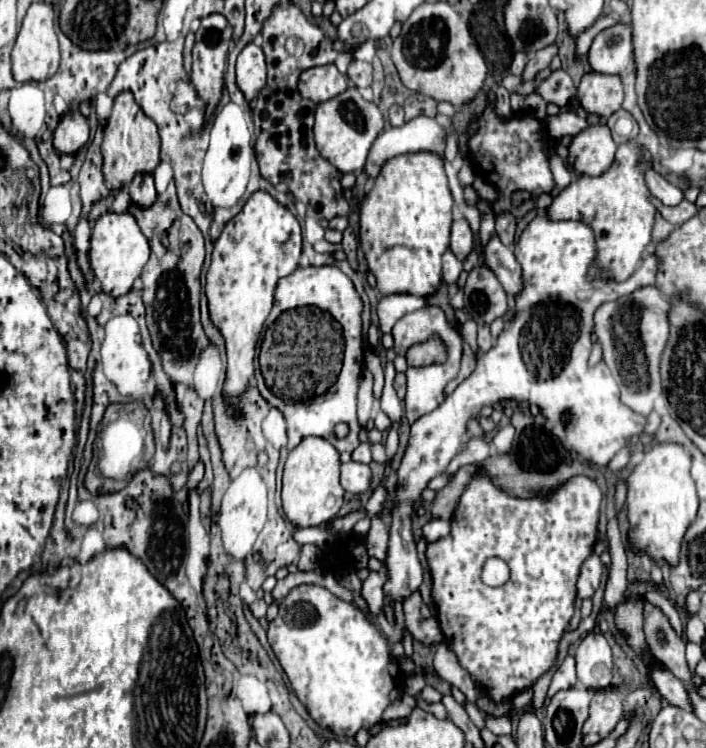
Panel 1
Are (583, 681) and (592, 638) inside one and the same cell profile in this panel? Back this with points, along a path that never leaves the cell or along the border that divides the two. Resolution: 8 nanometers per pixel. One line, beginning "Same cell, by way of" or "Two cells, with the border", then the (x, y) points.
Same cell, by way of (591, 660)

